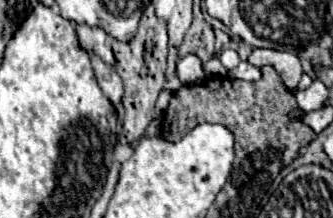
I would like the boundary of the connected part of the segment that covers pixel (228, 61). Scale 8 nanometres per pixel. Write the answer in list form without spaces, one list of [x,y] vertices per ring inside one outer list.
[[[223,50],[223,52],[219,54],[219,60],[221,60],[221,64],[223,64],[227,70],[233,70],[233,68],[239,64],[239,56],[237,56],[235,50]]]

